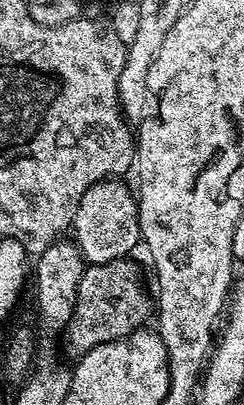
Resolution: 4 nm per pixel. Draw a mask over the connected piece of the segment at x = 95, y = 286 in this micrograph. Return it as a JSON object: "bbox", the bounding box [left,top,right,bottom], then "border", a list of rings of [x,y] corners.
{"bbox":[65,257,152,355],"border":[[[122,257],[104,265],[87,265],[81,275],[75,310],[67,323],[65,338],[76,349],[76,354],[82,355],[101,343],[127,337],[146,322],[143,320],[150,313],[152,316],[152,298],[151,301],[147,298],[139,269],[131,259]]]}

